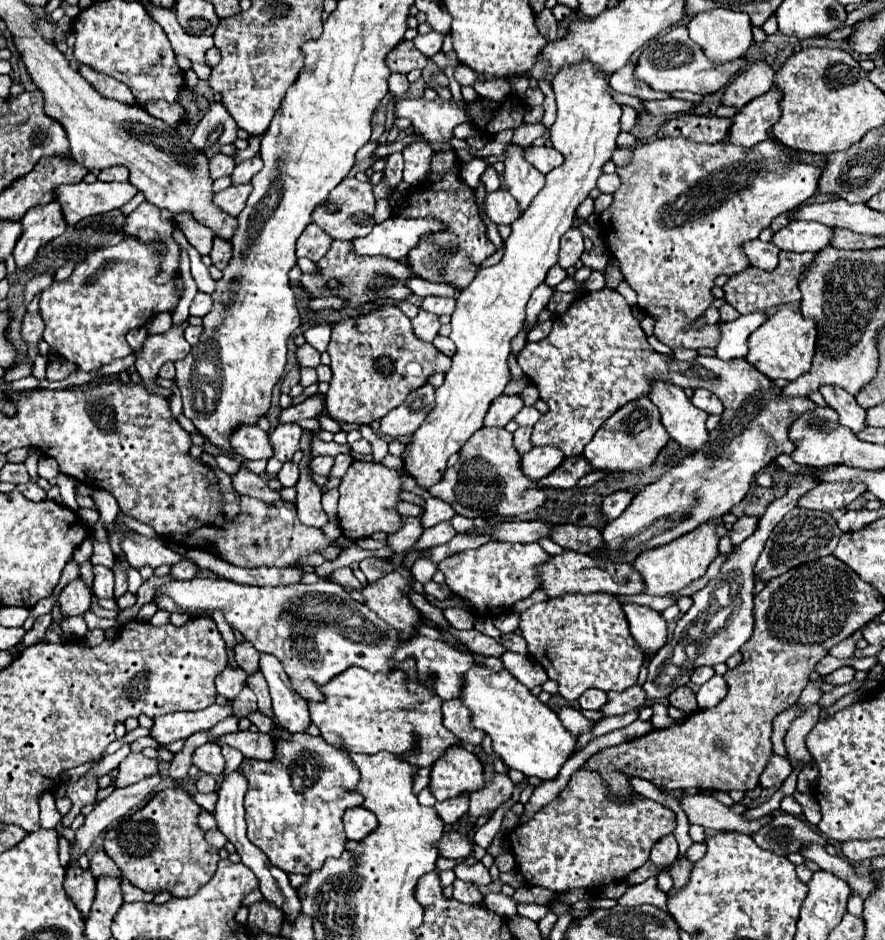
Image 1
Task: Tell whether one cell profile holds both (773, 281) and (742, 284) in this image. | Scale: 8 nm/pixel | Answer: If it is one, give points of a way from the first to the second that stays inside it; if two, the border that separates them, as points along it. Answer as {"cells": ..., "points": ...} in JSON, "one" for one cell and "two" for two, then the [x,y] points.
{"cells":"one","points":[[744,281]]}

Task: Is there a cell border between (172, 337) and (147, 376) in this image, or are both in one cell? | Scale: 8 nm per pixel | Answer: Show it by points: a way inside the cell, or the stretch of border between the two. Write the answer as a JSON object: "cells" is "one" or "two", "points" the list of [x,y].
{"cells":"one","points":[[154,369],[151,374]]}

